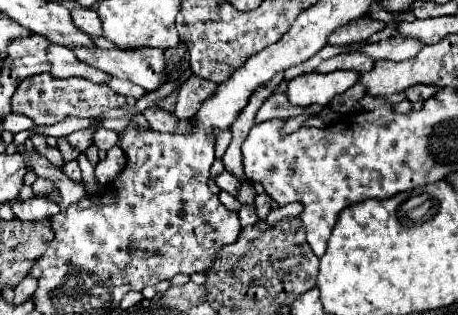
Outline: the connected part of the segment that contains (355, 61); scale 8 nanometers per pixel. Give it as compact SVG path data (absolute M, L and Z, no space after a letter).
M355 51L355 53L341 53L341 55L335 55L327 61L323 61L317 69L317 73L331 73L331 71L337 71L337 69L355 69L359 73L365 73L369 69L373 69L373 59L369 59L367 55Z

